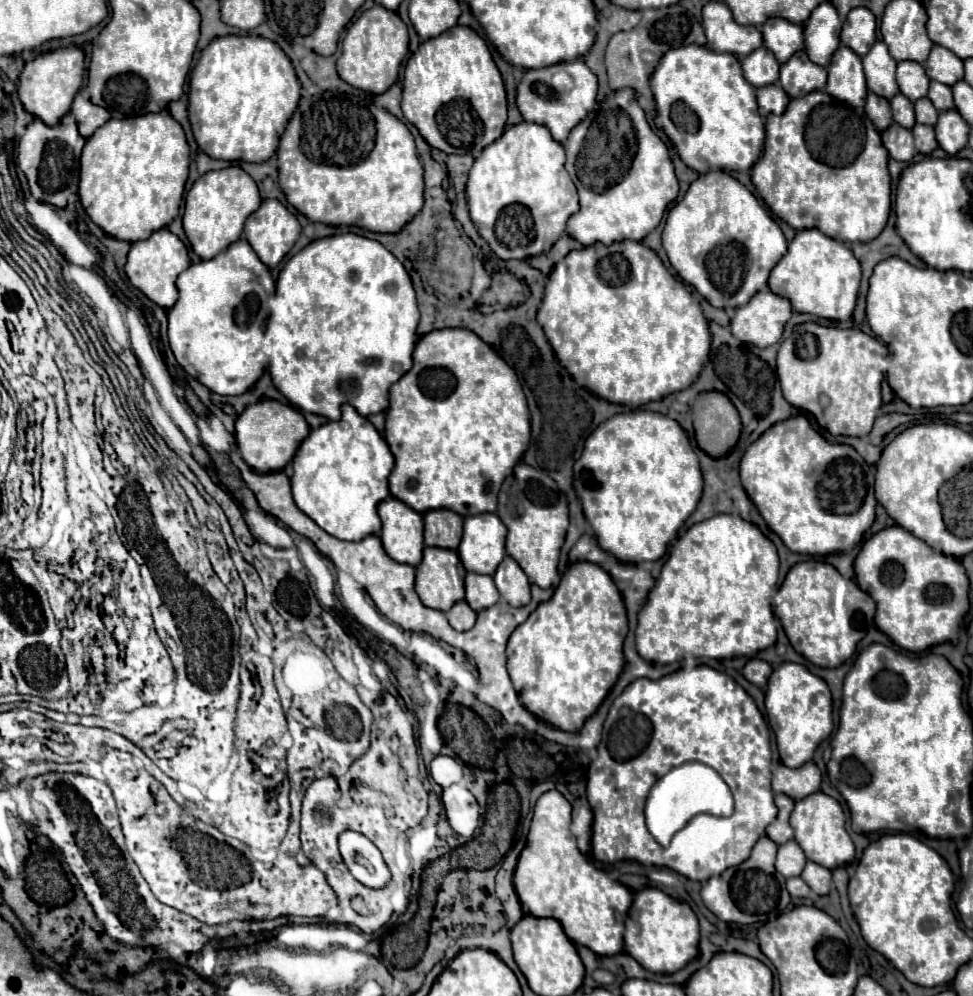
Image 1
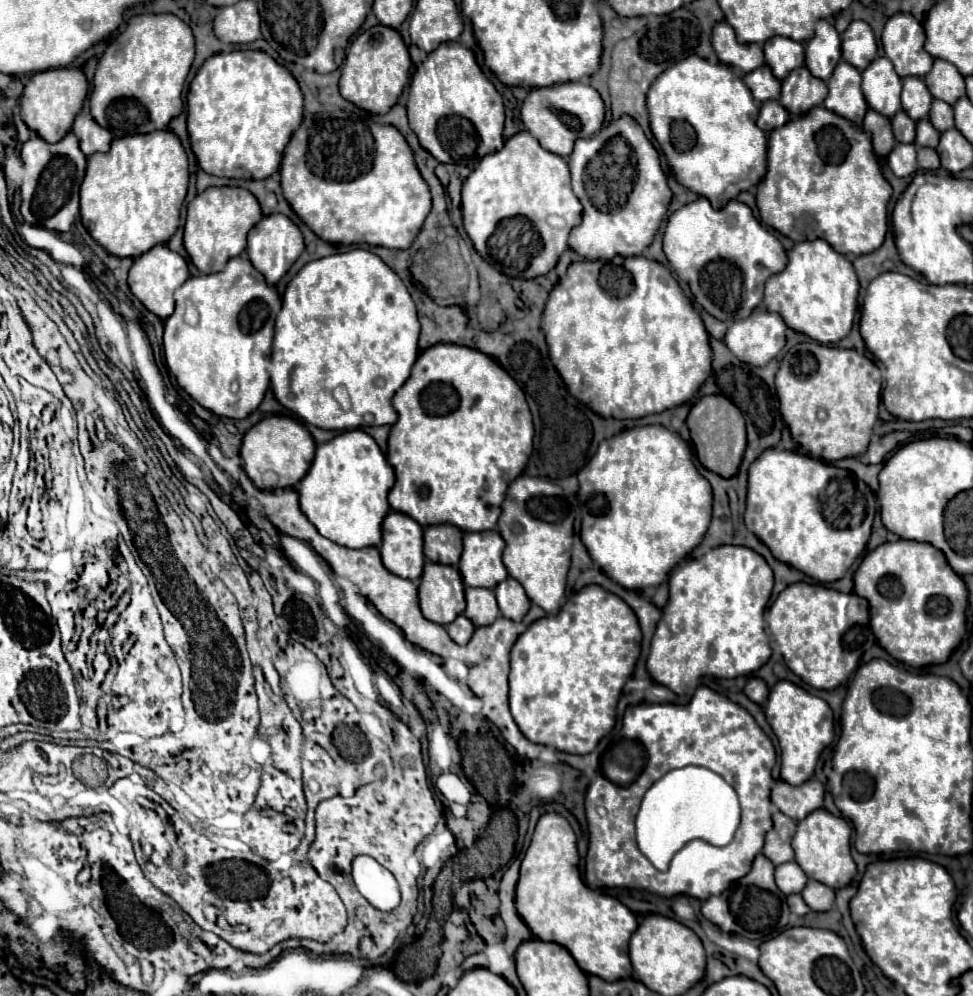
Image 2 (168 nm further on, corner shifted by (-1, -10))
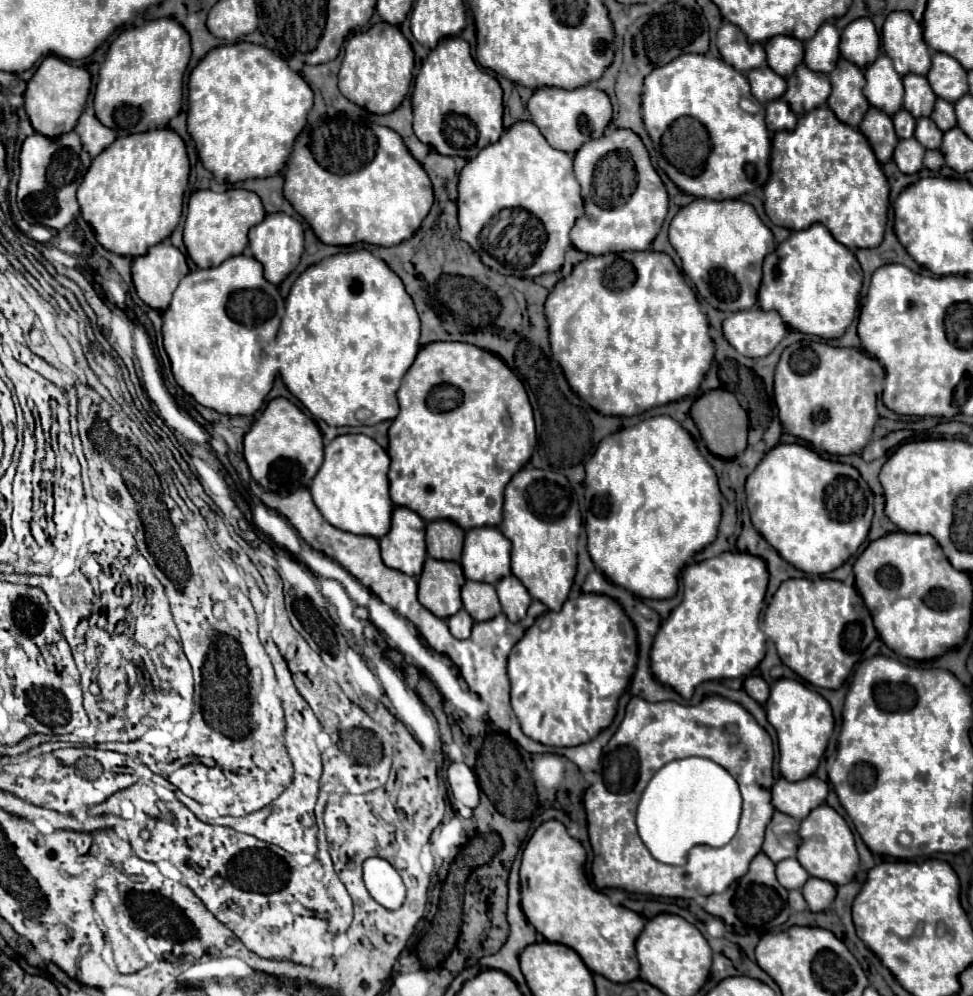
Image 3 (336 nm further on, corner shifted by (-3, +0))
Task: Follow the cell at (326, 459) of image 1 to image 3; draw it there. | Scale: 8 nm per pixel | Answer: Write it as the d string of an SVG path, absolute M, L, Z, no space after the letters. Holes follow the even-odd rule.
M343 434L325 446L325 458L311 480L311 496L321 516L335 528L351 534L383 538L391 526L393 500L389 498L389 456L365 434Z

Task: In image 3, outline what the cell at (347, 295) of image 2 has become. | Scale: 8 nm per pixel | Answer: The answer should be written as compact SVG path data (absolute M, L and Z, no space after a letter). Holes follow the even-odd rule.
M353 250L353 252L339 252L339 254L333 254L333 256L327 256L323 258L321 262L309 266L297 280L295 284L291 286L291 292L286 298L285 304L285 316L281 317L279 322L279 328L277 328L277 334L275 334L275 340L269 342L269 354L263 362L263 368L277 368L277 376L281 377L281 380L285 382L287 390L315 416L315 418L321 418L325 420L327 424L331 426L373 426L373 424L379 424L383 420L393 420L397 414L399 414L399 404L397 404L397 396L395 392L399 390L401 386L401 378L403 374L407 372L407 368L413 364L417 352L419 352L421 346L419 343L420 338L420 319L417 316L417 310L413 306L413 300L411 296L407 294L405 290L405 284L403 280L381 260L377 258L375 254L371 254L369 250Z

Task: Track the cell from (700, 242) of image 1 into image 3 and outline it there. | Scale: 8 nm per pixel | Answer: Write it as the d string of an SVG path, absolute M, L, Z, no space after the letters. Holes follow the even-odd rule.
M697 198L683 206L669 226L669 242L683 262L683 272L695 284L699 296L703 296L713 308L723 312L749 310L757 302L757 290L761 284L761 264L767 254L775 250L775 238L771 230L761 222L755 208L741 200L707 200Z

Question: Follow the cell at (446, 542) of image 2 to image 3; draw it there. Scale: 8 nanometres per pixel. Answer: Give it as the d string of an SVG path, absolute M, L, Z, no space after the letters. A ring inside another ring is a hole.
M435 520L427 524L427 552L437 560L453 560L461 558L465 532L449 520Z

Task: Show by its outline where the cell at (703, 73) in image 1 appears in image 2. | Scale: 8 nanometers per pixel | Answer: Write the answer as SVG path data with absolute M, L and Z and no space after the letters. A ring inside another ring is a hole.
M699 56L673 64L651 84L647 110L651 132L679 184L707 198L713 208L723 208L763 180L767 172L767 136L755 124L759 104L729 66L709 64Z

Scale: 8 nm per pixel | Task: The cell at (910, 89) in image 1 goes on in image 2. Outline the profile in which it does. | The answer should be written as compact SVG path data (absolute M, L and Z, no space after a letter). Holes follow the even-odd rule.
M915 76L903 78L903 92L901 92L901 106L911 116L911 120L923 120L929 116L933 96L929 94L925 82Z

